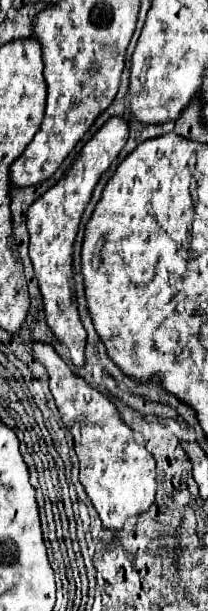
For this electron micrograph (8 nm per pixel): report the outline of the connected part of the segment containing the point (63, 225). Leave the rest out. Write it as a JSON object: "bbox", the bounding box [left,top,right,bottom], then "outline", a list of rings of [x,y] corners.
{"bbox":[27,117,129,367],"outline":[[[111,117],[81,149],[79,157],[71,165],[65,177],[41,195],[29,211],[27,211],[27,231],[29,231],[29,257],[33,261],[35,277],[39,281],[39,289],[43,295],[47,325],[53,335],[63,343],[75,367],[81,367],[85,357],[85,329],[79,319],[75,287],[73,287],[73,243],[77,237],[77,227],[81,223],[83,211],[91,201],[91,193],[99,183],[101,175],[109,169],[109,165],[117,159],[121,149],[127,143],[129,123],[125,117]]]}

